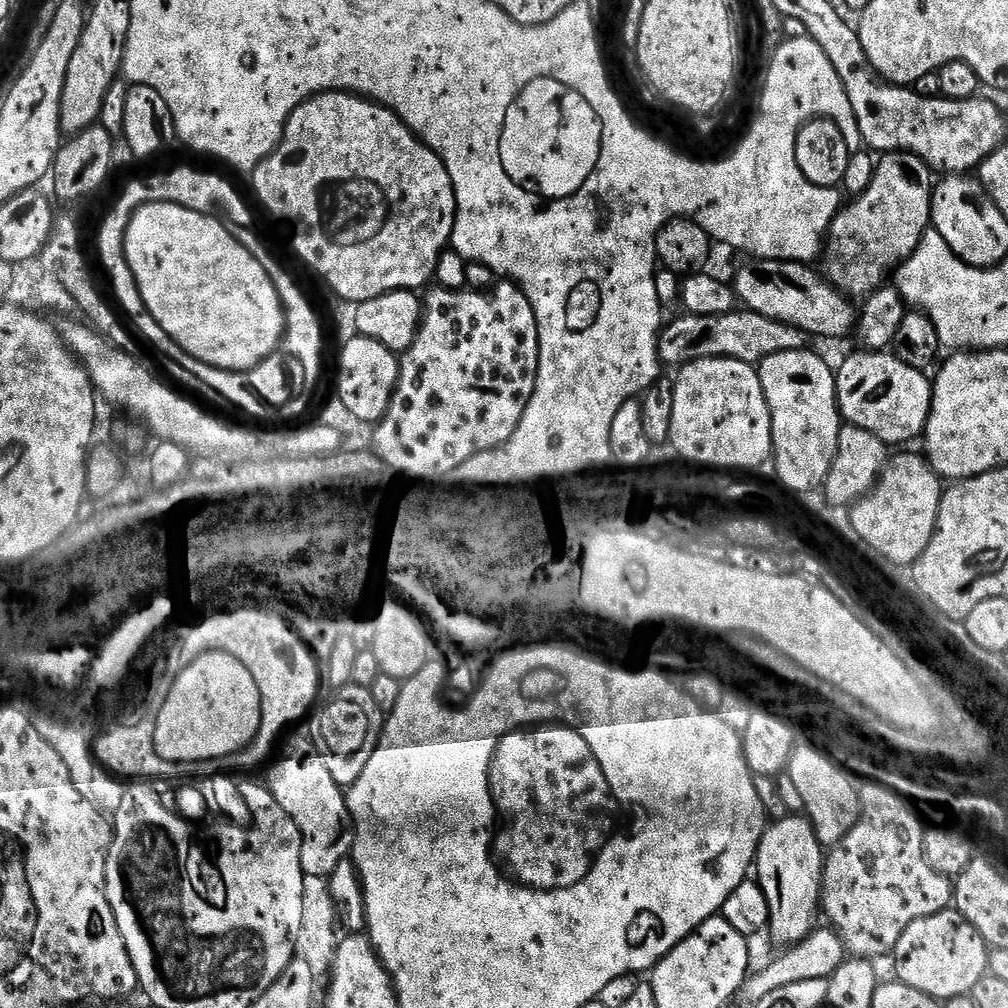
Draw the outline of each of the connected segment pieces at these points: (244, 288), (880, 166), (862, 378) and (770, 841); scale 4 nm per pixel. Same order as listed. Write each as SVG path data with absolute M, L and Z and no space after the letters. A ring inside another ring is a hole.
M144 204L126 230L124 253L138 282L144 311L149 312L194 358L227 372L250 372L281 347L284 338L284 303L268 269L220 221L177 204Z
M885 152L875 161L876 173L872 176L870 186L865 192L859 193L855 197L856 200L852 205L841 207L840 211L836 213L836 217L832 219L832 226L828 229L826 237L826 247L822 252L822 261L824 260L823 271L826 273L827 279L831 281L835 287L839 288L845 296L849 298L867 298L873 292L877 292L879 288L885 287L886 281L884 280L893 275L895 269L899 268L901 264L905 264L914 254L914 250L918 250L918 246L924 237L924 231L930 227L932 223L932 195L934 189L934 176L933 169L928 167L928 163L922 158L918 158L913 152Z
M886 350L883 352L859 351L850 355L835 371L837 408L840 410L843 421L856 425L862 430L869 430L876 438L882 439L884 444L892 448L900 444L904 445L898 447L909 445L906 443L914 439L917 441L923 435L932 409L932 380L921 369L906 366L895 353Z
M800 814L769 823L756 851L754 876L770 906L767 931L780 946L795 946L817 927L816 915L822 912L825 849L812 824Z

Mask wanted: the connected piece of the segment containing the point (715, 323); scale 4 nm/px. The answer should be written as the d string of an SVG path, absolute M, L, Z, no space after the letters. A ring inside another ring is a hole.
M737 310L713 316L680 314L677 320L663 325L660 330L660 358L665 365L683 366L699 360L737 360L758 366L770 354L782 354L790 350L804 350L809 347L808 333L766 318L766 314Z

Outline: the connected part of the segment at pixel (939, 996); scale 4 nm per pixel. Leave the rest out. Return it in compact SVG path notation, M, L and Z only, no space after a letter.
M945 910L938 914L930 914L926 918L918 918L902 930L902 938L898 938L898 946L894 953L896 959L895 979L906 986L914 986L914 990L922 990L930 998L947 1002L959 996L967 996L982 982L982 978L988 975L988 943L966 922L962 913L955 910Z

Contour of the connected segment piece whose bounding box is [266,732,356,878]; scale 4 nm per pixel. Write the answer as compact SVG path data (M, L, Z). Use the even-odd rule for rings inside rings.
M300 732L297 736L289 735L287 737L288 745L285 746L284 752L288 756L284 756L280 761L277 762L276 768L272 768L268 772L268 780L266 779L266 786L274 794L274 798L278 802L278 806L282 806L282 810L286 810L286 814L295 822L298 826L301 836L304 841L302 842L302 870L304 871L305 877L312 878L312 876L321 876L321 878L327 878L331 876L332 871L338 867L338 862L349 859L353 855L354 845L356 843L356 833L354 831L354 825L352 822L352 812L348 808L348 798L345 789L338 782L334 782L334 774L330 774L330 766L326 766L326 758L323 752L320 751L317 741L312 740L307 736L306 733Z

